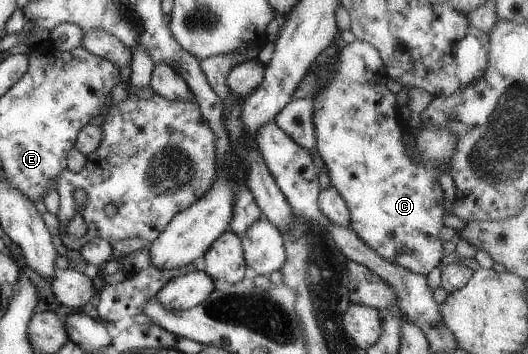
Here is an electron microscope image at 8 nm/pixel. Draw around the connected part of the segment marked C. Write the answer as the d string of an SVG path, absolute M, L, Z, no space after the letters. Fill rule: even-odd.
M355 40L349 45L341 44L339 53L337 57L334 58L333 63L323 63L323 65L319 65L319 63L314 62L311 65L310 72L315 73L315 75L319 77L325 77L325 79L323 79L325 87L321 87L312 98L313 101L315 101L315 117L313 121L315 121L316 148L314 152L321 157L324 165L329 170L331 184L339 193L342 193L343 201L345 201L345 205L347 205L347 209L350 212L349 228L355 231L359 239L361 239L367 247L371 247L379 257L383 257L383 259L387 259L387 261L393 261L395 265L399 265L399 267L403 267L403 269L407 269L407 271L411 271L411 273L415 273L415 275L423 275L426 277L433 268L440 266L441 259L444 257L444 242L441 241L440 234L444 226L442 217L445 213L445 197L444 191L439 183L438 173L441 170L449 173L451 155L455 153L455 147L457 147L457 133L449 131L449 129L443 127L443 125L441 125L441 127L439 127L439 125L423 125L421 129L413 128L407 130L406 123L402 120L401 116L397 115L396 109L399 106L397 105L396 95L387 88L389 76L383 65L381 55L375 47L368 45L366 42ZM407 132L411 132L411 136L415 139L415 147L421 157L419 160L407 154L408 150L406 144L403 142L403 137Z

